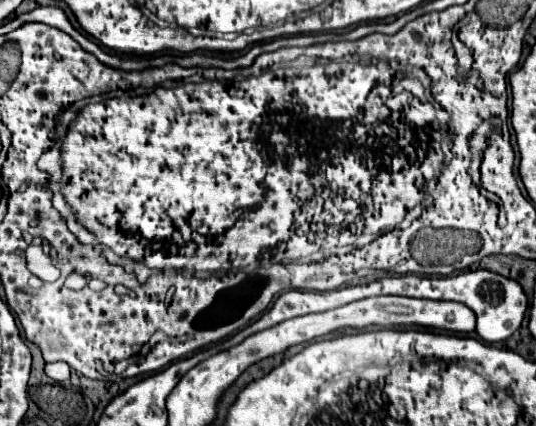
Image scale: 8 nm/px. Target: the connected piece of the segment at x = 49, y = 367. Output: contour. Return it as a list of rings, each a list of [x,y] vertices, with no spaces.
[[[59,361],[59,363],[47,363],[47,365],[45,365],[45,373],[47,373],[53,381],[57,381],[57,383],[67,383],[71,371],[69,371],[69,365],[67,365],[67,363]]]

